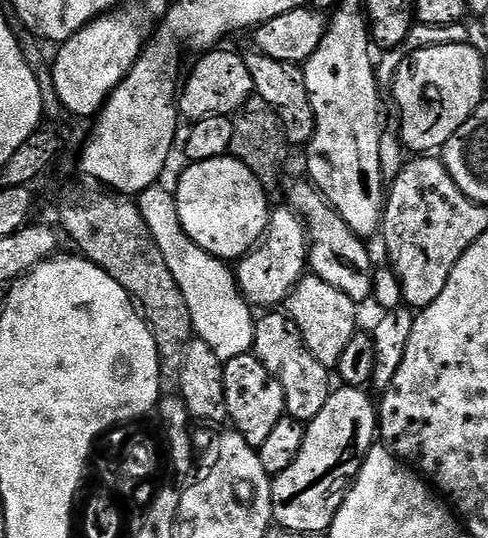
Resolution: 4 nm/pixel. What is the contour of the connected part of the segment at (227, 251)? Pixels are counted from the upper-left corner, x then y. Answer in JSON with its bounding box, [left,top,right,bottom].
[176,155,272,259]

